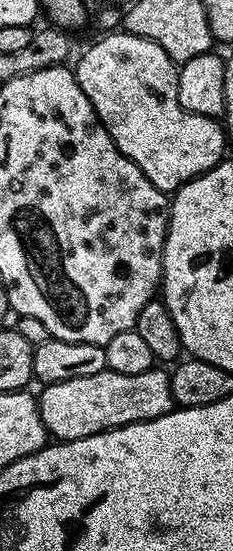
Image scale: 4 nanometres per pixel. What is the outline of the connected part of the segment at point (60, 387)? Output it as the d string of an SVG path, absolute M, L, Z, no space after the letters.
M154 368L127 376L123 372L106 369L95 376L79 376L79 380L50 382L39 394L37 407L46 431L62 442L83 440L104 430L114 430L132 422L149 422L175 408L171 392L170 371Z

